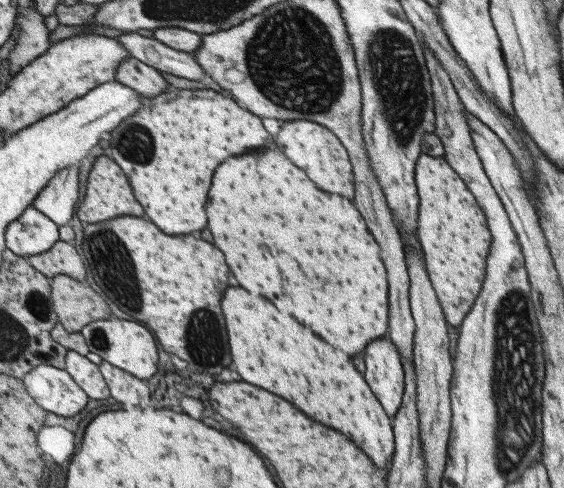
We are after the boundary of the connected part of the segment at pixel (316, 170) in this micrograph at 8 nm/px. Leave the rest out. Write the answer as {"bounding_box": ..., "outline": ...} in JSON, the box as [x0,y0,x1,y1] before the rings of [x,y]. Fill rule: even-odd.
{"bounding_box":[273,120,355,198],"outline":[[[289,120],[279,128],[273,142],[279,150],[285,150],[285,154],[289,154],[289,158],[293,158],[293,162],[297,162],[297,166],[301,166],[301,170],[305,170],[305,174],[309,174],[309,178],[313,178],[313,182],[321,186],[321,190],[329,190],[333,194],[341,194],[343,198],[351,198],[351,182],[355,182],[351,172],[351,160],[344,145],[335,136],[332,131],[315,122]]]}

